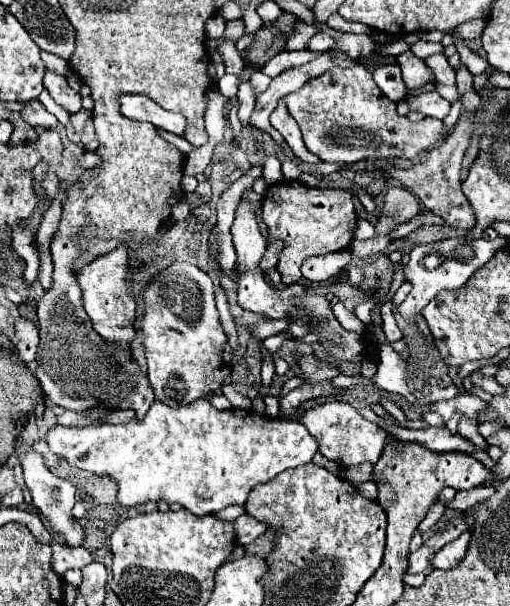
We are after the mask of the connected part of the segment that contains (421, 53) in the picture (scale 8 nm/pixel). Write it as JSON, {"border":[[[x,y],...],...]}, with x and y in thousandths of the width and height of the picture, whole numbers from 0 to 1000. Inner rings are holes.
{"border":[[[820,66],[804,76],[804,83],[822,96],[831,97],[849,89],[865,89],[871,76],[865,71],[835,69]]]}

